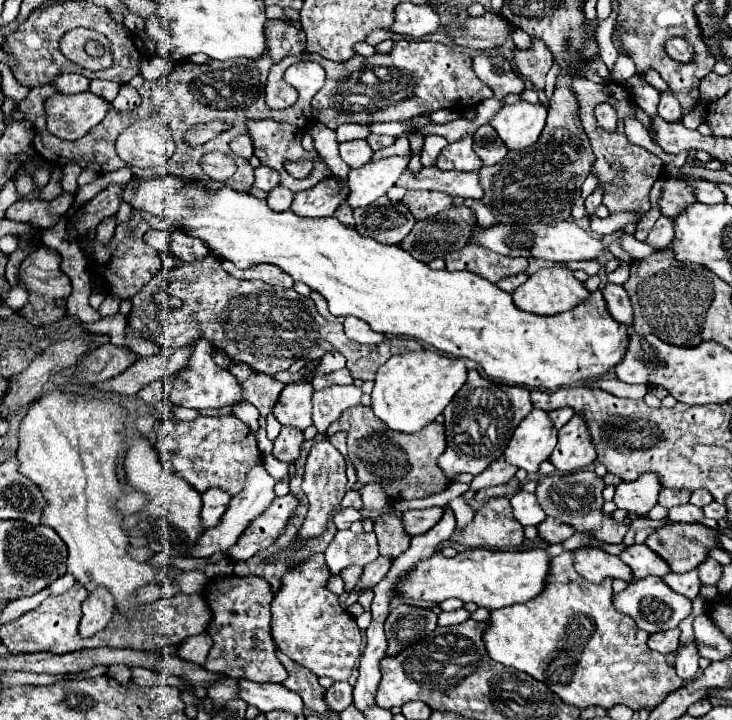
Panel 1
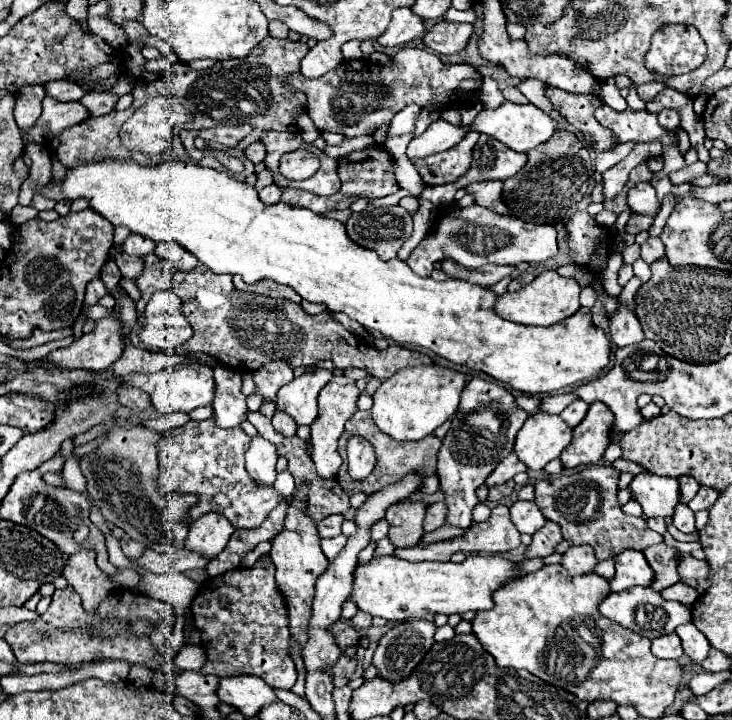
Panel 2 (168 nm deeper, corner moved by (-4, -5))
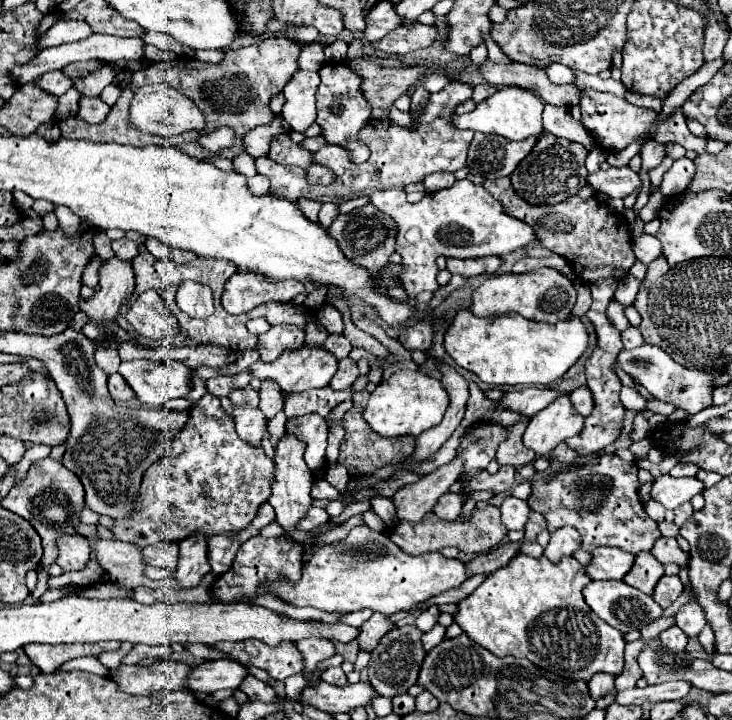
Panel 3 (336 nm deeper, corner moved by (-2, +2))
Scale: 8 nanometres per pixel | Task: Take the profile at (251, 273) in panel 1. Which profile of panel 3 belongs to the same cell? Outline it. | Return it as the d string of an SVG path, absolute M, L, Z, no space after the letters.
M235 273L225 283L223 307L231 315L239 315L267 301L291 301L301 293L305 293L305 289L299 281L281 281L279 285L271 285L269 281L255 277L255 273Z

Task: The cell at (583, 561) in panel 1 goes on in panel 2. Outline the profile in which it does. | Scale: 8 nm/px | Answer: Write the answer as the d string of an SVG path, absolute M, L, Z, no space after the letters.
M585 544L583 546L569 546L569 550L561 558L561 566L573 576L593 572L595 564L597 564L597 558L593 554L593 548L585 546Z

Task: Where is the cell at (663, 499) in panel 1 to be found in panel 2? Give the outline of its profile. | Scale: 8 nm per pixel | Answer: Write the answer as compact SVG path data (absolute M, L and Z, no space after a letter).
M681 476L679 478L679 486L681 486L681 502L683 504L693 500L693 496L699 490L699 484L697 484L697 480L693 480L693 476Z

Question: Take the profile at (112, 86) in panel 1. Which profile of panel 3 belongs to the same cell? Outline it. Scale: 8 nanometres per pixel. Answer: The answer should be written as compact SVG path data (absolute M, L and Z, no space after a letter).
M81 97L79 99L79 117L87 123L101 123L109 115L109 105L101 97Z

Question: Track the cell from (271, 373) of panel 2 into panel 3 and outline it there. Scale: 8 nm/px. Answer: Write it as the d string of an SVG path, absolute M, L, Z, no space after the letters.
M275 325L265 335L259 335L257 351L263 363L277 361L285 351L301 349L305 343L305 331L295 325Z

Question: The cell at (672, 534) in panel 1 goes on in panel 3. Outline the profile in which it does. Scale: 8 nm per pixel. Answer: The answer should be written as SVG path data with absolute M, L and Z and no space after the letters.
M643 551L643 553L637 553L635 565L623 581L631 587L639 587L639 591L643 591L643 593L653 593L657 581L663 575L665 575L663 565L651 555L651 551Z

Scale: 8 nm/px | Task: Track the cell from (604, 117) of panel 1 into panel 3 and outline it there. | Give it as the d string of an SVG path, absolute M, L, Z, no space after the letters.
M581 91L581 115L583 115L583 123L585 127L591 131L591 135L595 137L597 145L607 149L607 151L621 151L625 149L633 137L643 135L649 129L649 123L655 119L655 111L653 109L645 109L645 107L635 107L631 105L627 99L611 95L611 93L599 93L599 91Z

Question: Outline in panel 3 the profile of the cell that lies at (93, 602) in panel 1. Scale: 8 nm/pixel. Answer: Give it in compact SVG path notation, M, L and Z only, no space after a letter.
M75 535L75 537L63 537L63 541L59 541L57 565L61 565L65 573L85 569L89 559L91 559L91 545L85 537Z

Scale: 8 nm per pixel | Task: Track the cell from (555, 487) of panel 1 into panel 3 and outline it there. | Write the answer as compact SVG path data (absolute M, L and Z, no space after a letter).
M601 455L597 459L591 459L583 465L573 465L563 473L557 473L555 477L541 477L533 481L533 491L529 495L529 505L533 511L541 513L547 519L547 529L553 533L565 525L575 527L581 537L583 537L583 551L593 553L597 547L607 545L607 547L621 547L627 549L629 553L637 555L639 551L651 551L655 541L661 537L657 523L645 515L643 505L639 503L639 481L637 481L637 465L627 463L619 459L617 455Z

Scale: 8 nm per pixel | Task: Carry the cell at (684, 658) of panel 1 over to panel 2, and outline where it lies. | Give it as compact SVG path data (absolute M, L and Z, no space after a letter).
M681 624L681 628L677 628L677 634L683 642L683 650L685 654L693 660L693 662L703 662L703 658L709 654L711 646L705 640L705 634L699 632L693 624Z

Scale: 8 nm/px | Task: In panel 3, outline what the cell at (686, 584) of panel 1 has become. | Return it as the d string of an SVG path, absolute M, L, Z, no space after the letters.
M663 575L659 579L659 583L655 585L653 595L655 595L655 601L659 605L663 605L663 609L667 609L681 595L681 591L683 591L683 583L681 583L681 579L677 575L673 575L673 577Z

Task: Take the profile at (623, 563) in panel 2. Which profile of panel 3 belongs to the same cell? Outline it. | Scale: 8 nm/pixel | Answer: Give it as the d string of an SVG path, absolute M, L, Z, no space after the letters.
M599 547L593 553L587 575L593 579L623 579L635 563L635 555L619 547Z

